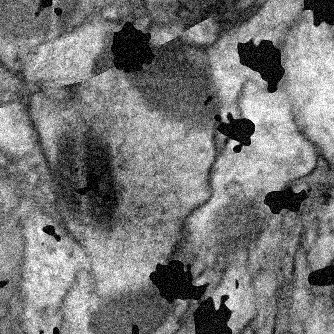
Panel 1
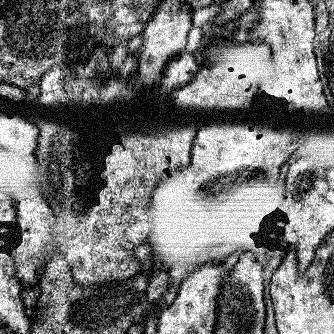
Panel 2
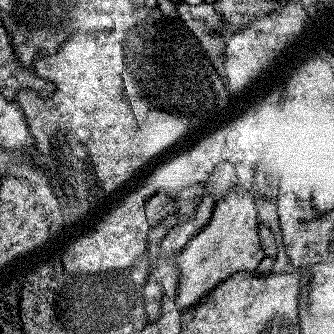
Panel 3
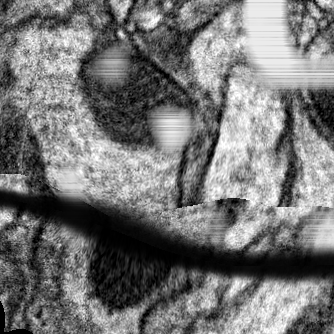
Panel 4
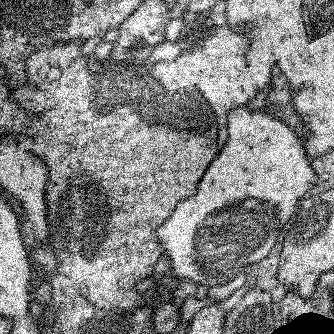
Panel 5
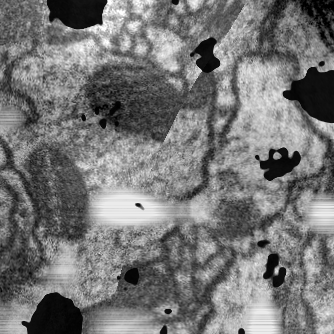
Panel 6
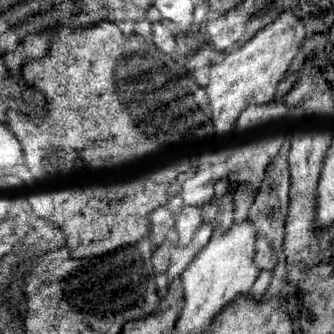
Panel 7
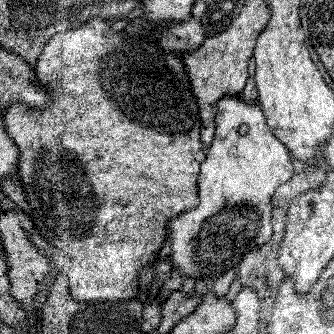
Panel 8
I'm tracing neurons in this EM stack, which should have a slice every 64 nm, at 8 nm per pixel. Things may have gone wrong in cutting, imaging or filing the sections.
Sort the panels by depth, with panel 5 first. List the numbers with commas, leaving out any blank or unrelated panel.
5, 2, 8, 1, 6, 7, 3, 4

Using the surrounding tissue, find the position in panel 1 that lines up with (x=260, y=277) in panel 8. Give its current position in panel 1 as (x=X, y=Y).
(x=272, y=265)

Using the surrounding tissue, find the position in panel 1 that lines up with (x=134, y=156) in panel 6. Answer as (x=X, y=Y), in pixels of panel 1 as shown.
(x=163, y=132)

